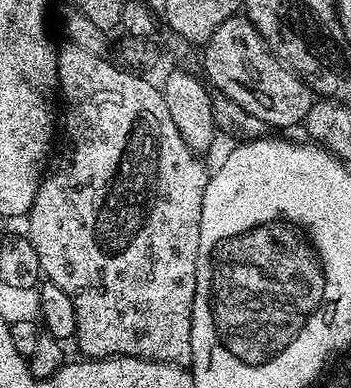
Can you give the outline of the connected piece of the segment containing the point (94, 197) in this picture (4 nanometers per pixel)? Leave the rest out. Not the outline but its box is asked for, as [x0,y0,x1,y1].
[28,42,208,366]

